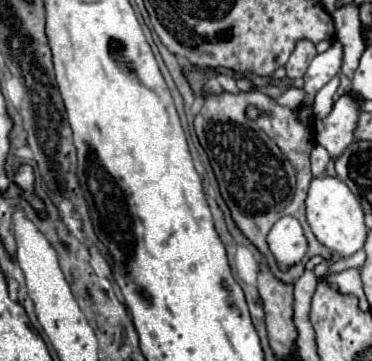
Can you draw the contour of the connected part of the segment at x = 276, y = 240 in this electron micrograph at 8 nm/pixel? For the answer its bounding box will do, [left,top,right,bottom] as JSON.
[267,216,307,270]

